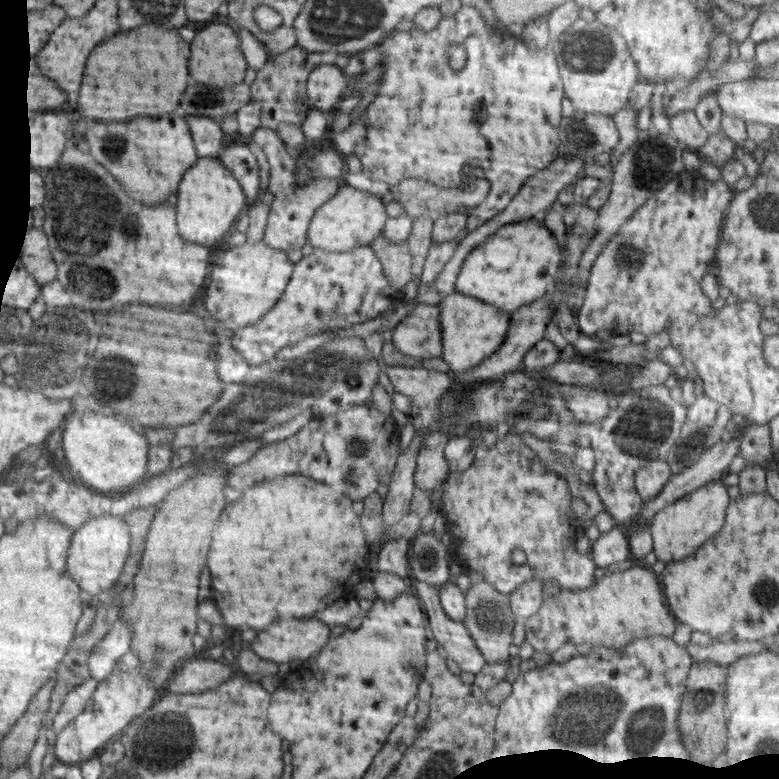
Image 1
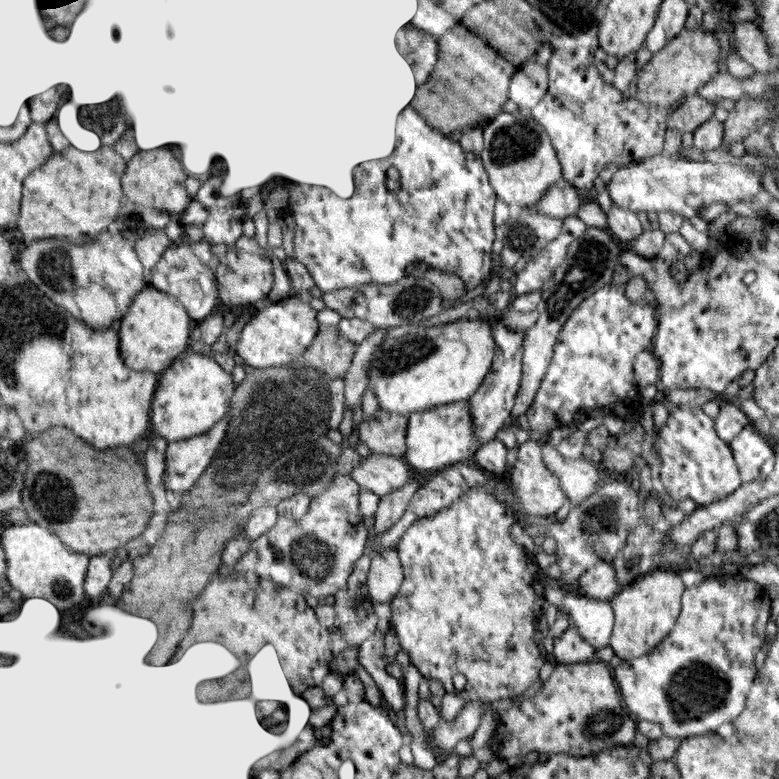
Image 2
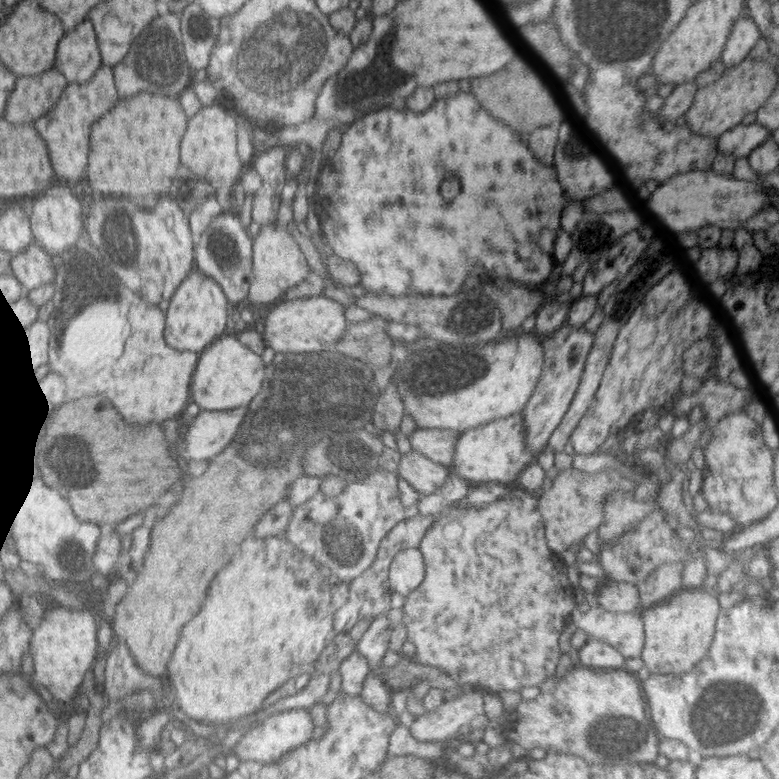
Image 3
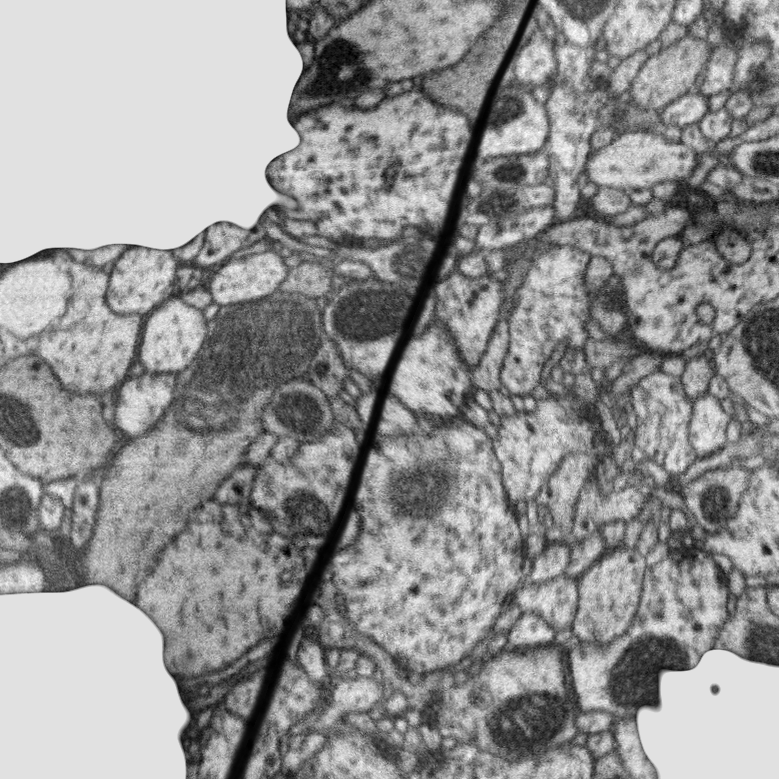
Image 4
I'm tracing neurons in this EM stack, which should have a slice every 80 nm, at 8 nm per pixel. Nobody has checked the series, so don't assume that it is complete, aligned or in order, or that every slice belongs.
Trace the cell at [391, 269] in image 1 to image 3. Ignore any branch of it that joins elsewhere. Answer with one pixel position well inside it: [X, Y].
[369, 344]

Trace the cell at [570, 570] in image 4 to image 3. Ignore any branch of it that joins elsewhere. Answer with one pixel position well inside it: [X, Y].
[666, 582]

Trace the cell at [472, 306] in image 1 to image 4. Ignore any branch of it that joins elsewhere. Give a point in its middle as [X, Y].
[427, 377]

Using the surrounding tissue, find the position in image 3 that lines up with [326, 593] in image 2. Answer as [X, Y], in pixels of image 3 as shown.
[346, 575]

